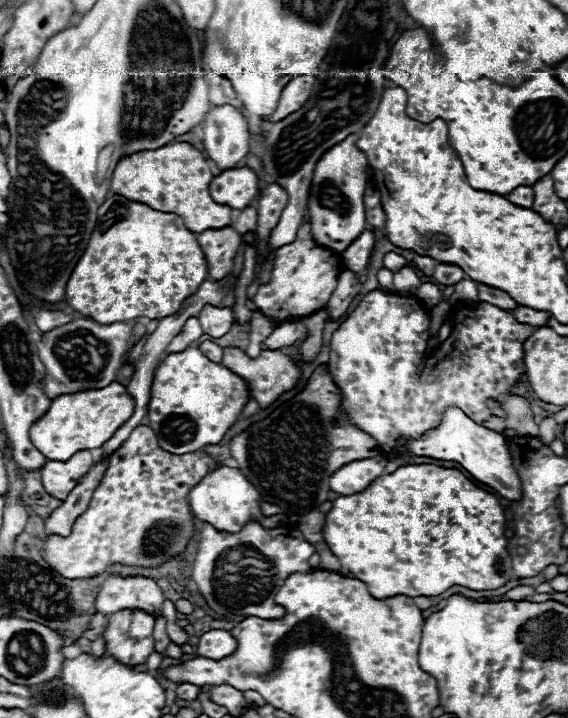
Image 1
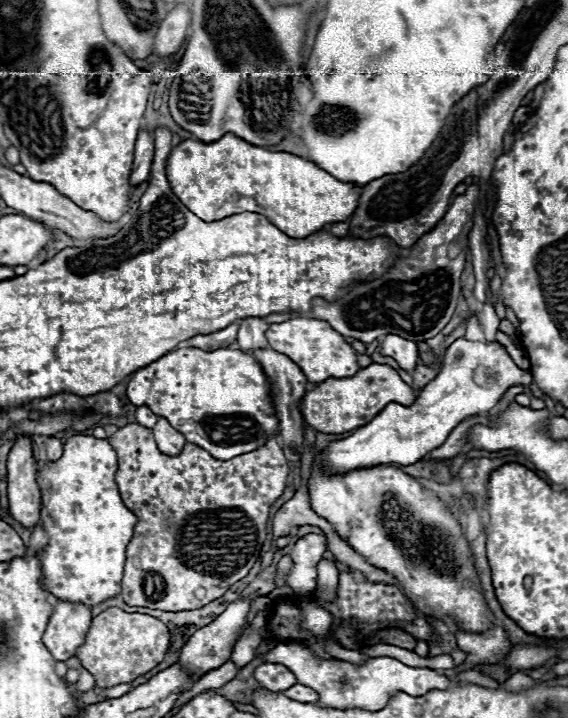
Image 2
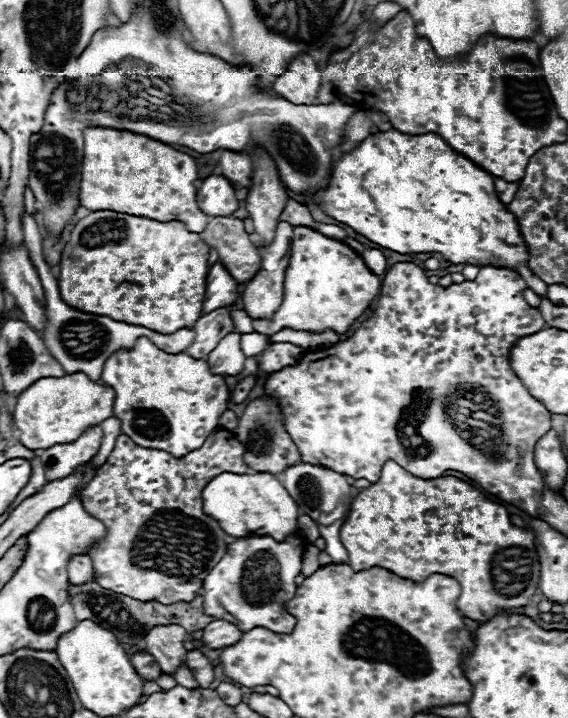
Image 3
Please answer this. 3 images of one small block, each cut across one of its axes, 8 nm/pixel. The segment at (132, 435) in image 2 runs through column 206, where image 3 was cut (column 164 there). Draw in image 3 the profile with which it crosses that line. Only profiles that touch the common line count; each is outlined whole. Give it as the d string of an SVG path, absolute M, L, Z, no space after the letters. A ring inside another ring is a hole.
M218 428L206 438L202 448L186 454L184 458L174 458L162 450L136 446L126 434L120 434L106 464L98 468L94 478L82 490L84 510L92 518L104 522L106 526L106 536L94 546L90 546L90 550L86 552L92 558L92 568L96 574L94 580L106 590L142 602L150 600L162 604L190 602L200 592L202 586L180 586L180 584L202 584L204 578L210 574L210 568L216 566L216 562L226 554L226 546L234 540L220 528L218 522L214 522L202 510L204 486L222 472L232 474L250 472L250 468L244 464L244 446L234 438L230 430Z

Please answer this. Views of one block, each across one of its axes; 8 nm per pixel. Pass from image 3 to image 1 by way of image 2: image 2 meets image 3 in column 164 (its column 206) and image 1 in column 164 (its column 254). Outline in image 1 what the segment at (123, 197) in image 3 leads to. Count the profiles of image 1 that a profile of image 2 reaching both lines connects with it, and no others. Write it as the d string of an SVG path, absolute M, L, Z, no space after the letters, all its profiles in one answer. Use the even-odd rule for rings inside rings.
M170 142L158 150L144 150L132 156L126 156L118 162L110 190L128 200L142 202L158 212L170 212L184 218L184 224L194 234L200 234L208 228L220 230L232 224L232 208L216 204L210 196L212 172L206 158L188 142Z

